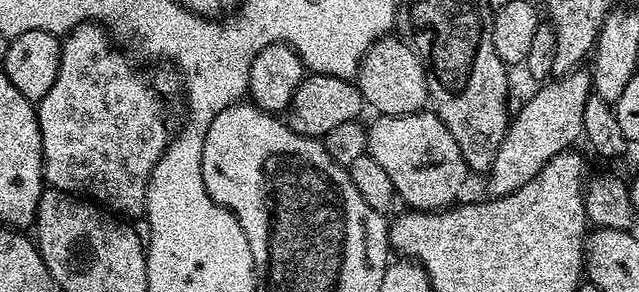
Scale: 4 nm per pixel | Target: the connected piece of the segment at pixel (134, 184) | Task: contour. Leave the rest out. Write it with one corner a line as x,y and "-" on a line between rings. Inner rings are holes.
82,22
80,26
75,27
70,34
62,39
61,68
57,68
57,80
53,80
53,88
49,88
49,92
45,92
43,99
37,103
39,127
41,128
41,148
43,149
43,181
48,187
66,190
68,194
82,196
116,215
142,215
147,200
149,176
153,172
157,160
161,160
161,156
167,150
167,144
171,141
173,134
172,131
167,131
167,114
163,111
163,98
155,91
154,84
141,71
134,70
130,60
125,55
118,54
110,44
112,45
109,41
108,31
93,22

